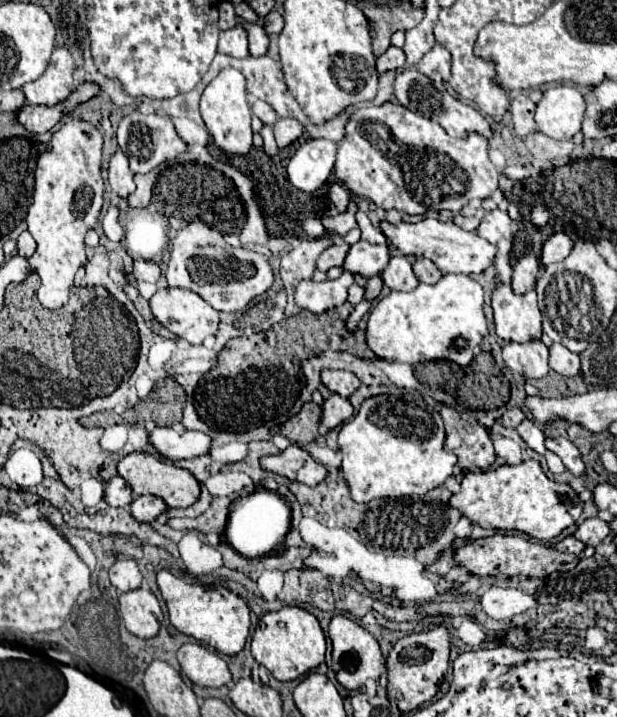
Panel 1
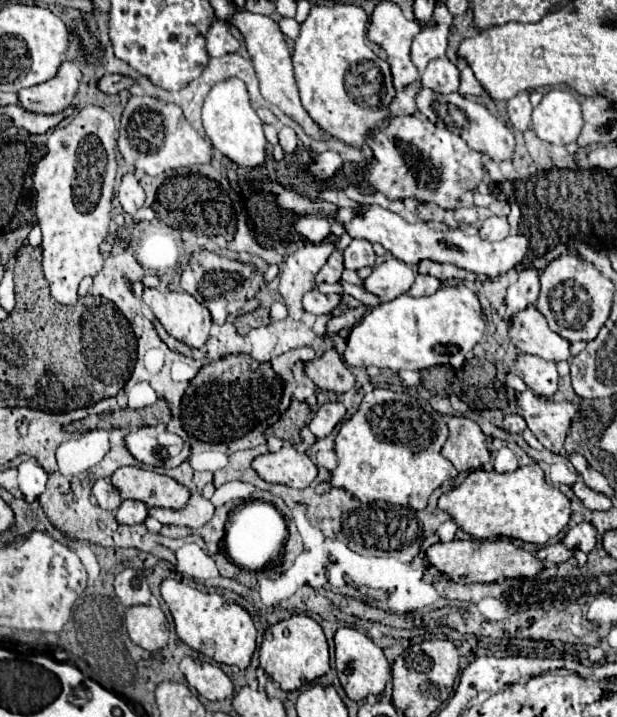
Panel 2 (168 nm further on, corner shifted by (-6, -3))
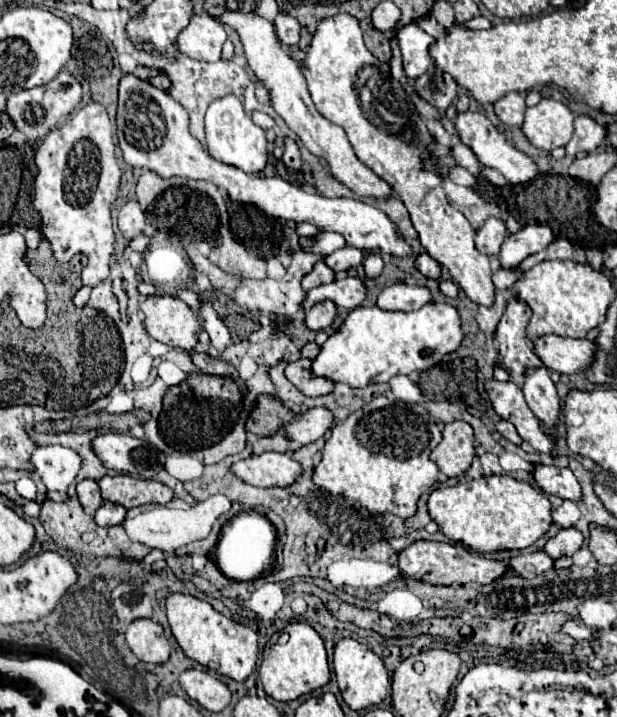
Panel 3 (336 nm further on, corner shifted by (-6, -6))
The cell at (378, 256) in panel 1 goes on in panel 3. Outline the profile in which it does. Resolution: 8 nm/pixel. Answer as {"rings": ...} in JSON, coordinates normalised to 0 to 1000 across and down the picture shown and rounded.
{"rings":[[[559,342],[556,347],[536,353],[527,358],[527,367],[543,378],[566,378],[572,372],[579,372],[582,367],[588,364],[588,353],[579,347],[579,344],[569,344],[569,342]]]}

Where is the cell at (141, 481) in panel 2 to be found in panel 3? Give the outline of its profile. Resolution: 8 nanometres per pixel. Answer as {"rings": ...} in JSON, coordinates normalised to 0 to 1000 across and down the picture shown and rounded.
{"rings":[[[206,660],[167,665],[160,671],[160,679],[164,679],[164,690],[170,699],[193,702],[206,710],[216,710],[235,702],[267,704],[284,693],[277,679],[258,671],[248,671],[248,668],[222,668]]]}

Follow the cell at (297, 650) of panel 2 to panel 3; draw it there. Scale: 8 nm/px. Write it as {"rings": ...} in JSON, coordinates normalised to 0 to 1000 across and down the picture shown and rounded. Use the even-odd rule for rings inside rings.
{"rings":[[[468,869],[459,880],[446,883],[433,894],[429,908],[426,908],[426,925],[420,933],[420,944],[429,958],[429,967],[449,978],[475,978],[494,967],[504,967],[507,961],[524,958],[536,944],[524,891],[501,869]],[[455,883],[468,883],[468,894],[462,900],[449,897]]]}

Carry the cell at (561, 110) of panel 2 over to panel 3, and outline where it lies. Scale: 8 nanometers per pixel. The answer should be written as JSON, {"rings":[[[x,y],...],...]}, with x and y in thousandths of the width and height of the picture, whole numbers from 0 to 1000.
{"rings":[[[877,138],[867,149],[854,152],[844,180],[867,205],[896,211],[922,199],[932,183],[929,166],[929,158],[909,141]]]}

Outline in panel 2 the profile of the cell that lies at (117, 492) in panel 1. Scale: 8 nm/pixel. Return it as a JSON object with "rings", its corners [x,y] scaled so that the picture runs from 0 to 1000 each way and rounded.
{"rings":[[[164,667],[151,675],[147,681],[147,692],[154,695],[154,700],[167,709],[167,711],[190,711],[196,703],[196,692],[193,683],[177,672],[177,667]]]}

